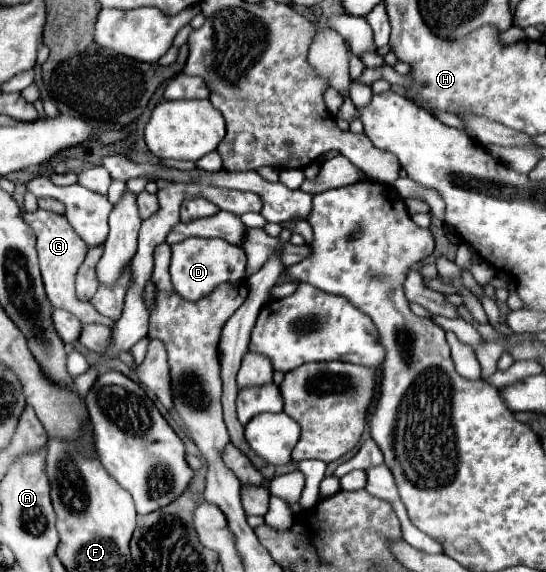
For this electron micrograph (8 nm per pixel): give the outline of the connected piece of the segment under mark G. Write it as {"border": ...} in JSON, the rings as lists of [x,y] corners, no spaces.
{"border":[[[38,209],[38,213],[28,213],[22,211],[22,219],[34,229],[36,233],[36,253],[38,253],[38,261],[40,261],[40,271],[42,271],[42,279],[44,279],[44,289],[48,295],[48,301],[58,307],[58,309],[68,309],[72,315],[76,315],[82,324],[100,323],[108,327],[112,327],[113,321],[100,313],[96,313],[90,303],[80,303],[74,295],[74,279],[78,273],[78,267],[82,265],[88,245],[80,239],[80,235],[70,227],[70,223],[66,221],[64,215],[52,213],[52,211],[44,211]]]}

